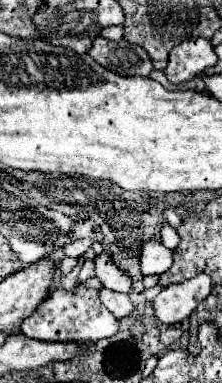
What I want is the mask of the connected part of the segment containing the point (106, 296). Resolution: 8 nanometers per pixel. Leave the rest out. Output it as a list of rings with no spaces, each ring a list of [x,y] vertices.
[[[101,288],[99,298],[101,298],[103,306],[113,312],[115,318],[125,318],[125,316],[129,316],[133,312],[133,304],[131,304],[129,296],[123,294],[123,292],[113,292],[113,290]]]

